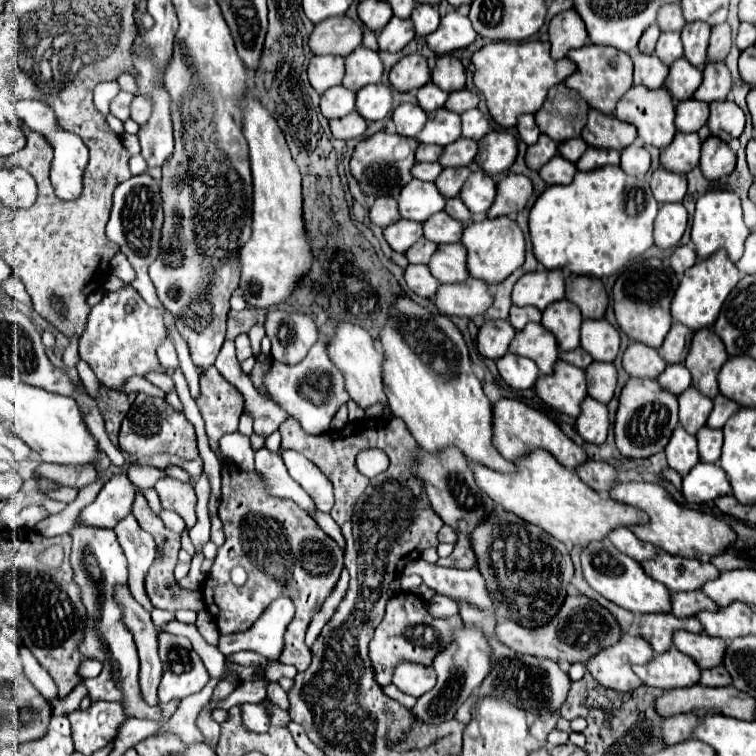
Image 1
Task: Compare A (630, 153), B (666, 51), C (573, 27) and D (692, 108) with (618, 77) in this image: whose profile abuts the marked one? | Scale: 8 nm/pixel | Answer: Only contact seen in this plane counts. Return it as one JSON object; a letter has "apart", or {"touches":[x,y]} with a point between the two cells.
{"A":"apart","B":"apart","C":{"touches":[576,48]},"D":"apart"}

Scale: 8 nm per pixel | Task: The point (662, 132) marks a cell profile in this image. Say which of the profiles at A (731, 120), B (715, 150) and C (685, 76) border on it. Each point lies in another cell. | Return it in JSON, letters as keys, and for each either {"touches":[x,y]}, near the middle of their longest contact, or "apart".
{"A":"apart","B":"apart","C":{"touches":[669,94]}}

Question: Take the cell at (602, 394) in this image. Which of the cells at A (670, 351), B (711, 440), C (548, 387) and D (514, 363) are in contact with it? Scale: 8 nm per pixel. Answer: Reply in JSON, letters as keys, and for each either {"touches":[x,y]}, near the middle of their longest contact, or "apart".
{"A":"apart","B":"apart","C":{"touches":[586,382]},"D":"apart"}

